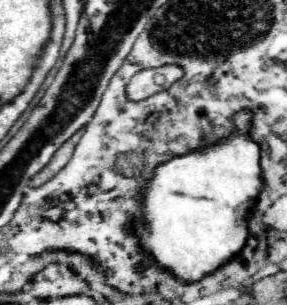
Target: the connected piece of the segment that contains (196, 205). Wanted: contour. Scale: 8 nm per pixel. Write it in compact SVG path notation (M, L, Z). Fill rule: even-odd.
M238 110L232 116L234 132L216 144L206 144L200 150L190 150L184 156L172 156L154 168L152 178L140 188L140 212L134 222L126 224L126 232L134 232L144 250L144 266L154 264L160 270L170 272L180 284L192 284L204 276L214 274L220 266L228 264L244 248L248 240L248 218L256 204L262 186L260 170L260 144L250 136L252 112Z

